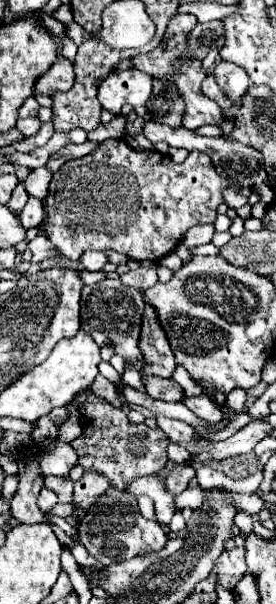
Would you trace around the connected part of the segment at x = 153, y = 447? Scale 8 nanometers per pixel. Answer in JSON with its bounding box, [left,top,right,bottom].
[72,389,168,489]

